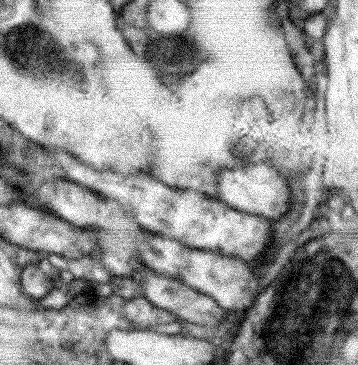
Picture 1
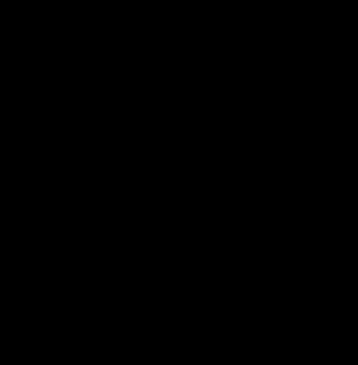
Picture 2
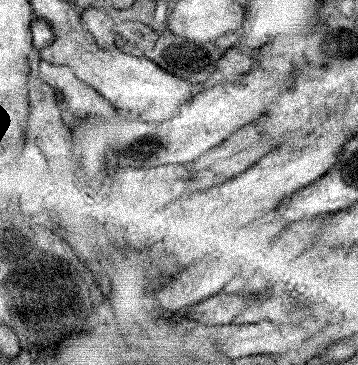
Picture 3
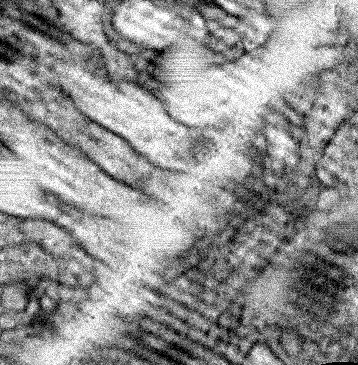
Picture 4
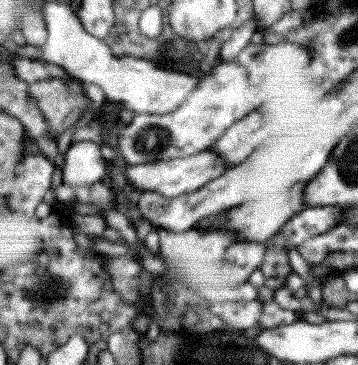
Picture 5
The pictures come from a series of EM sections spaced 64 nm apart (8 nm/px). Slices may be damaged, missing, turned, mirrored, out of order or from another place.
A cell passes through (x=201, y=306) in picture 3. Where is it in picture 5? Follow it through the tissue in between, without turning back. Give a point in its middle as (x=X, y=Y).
(x=239, y=316)

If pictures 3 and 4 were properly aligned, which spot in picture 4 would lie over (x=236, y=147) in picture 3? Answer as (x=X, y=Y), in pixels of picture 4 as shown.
(x=121, y=154)

